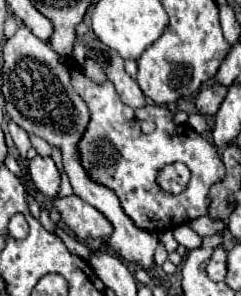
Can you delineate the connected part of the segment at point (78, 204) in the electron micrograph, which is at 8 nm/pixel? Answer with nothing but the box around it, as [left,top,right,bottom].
[56,197,112,239]

